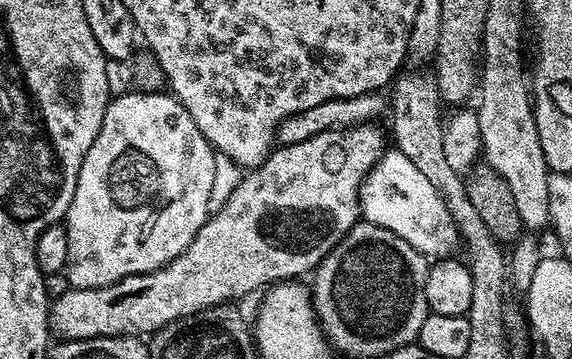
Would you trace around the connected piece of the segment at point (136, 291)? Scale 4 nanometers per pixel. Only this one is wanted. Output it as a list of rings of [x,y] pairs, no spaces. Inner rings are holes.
[[[371,123],[354,128],[337,128],[333,132],[307,138],[304,142],[274,147],[258,168],[242,175],[225,208],[210,215],[183,254],[155,272],[128,276],[109,288],[65,290],[58,300],[56,297],[52,301],[49,310],[52,331],[56,335],[58,332],[62,341],[90,340],[100,336],[145,338],[160,332],[171,322],[205,308],[237,302],[240,296],[256,288],[264,289],[278,282],[293,282],[301,278],[304,272],[312,273],[321,259],[358,223],[361,183],[387,148],[386,133],[384,136],[377,127],[376,123]]]

